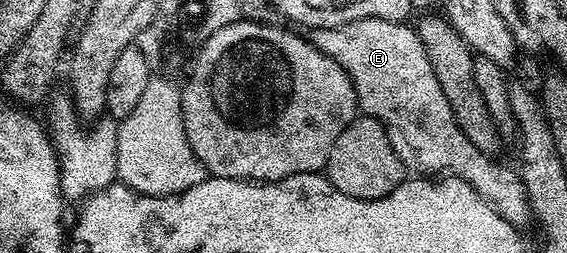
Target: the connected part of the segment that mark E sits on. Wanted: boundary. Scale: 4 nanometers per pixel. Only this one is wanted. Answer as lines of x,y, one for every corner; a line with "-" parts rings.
368,16
342,23
335,29
310,28
307,38
320,52
343,66
353,83
358,109
390,129
397,128
402,142
423,167
430,168
433,174
459,177
470,184
479,198
503,214
507,222
525,230
535,213
520,171
500,164
496,155
479,150
479,146
459,130
447,94
443,94
431,62
427,62
427,50
423,50
423,42
419,42
417,29
407,25
399,20

